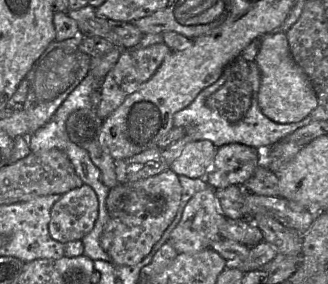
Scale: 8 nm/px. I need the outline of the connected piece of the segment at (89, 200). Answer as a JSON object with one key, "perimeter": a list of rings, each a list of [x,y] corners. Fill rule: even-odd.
{"perimeter":[[[87,185],[65,193],[51,209],[50,236],[63,244],[82,240],[95,225],[98,204],[95,191]]]}

